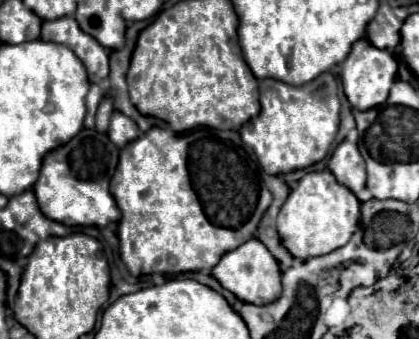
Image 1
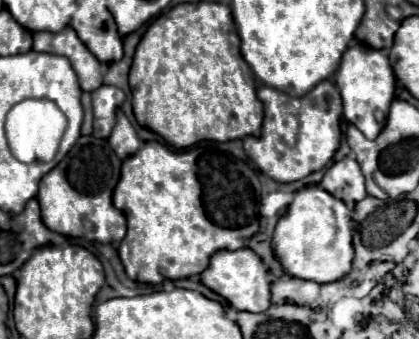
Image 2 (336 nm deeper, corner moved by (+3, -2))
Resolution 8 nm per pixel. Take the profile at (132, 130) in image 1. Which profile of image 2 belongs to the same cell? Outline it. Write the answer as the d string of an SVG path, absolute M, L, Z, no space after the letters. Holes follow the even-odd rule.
M118 111L118 119L116 119L116 125L114 125L108 141L110 141L110 147L114 147L114 153L120 159L134 155L142 145L134 127L132 127L132 123L126 119L126 115L122 111Z

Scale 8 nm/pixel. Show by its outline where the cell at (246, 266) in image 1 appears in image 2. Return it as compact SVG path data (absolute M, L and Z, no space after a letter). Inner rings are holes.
M238 249L238 251L218 251L212 255L208 269L200 275L202 283L224 297L232 307L238 311L252 311L262 313L270 307L270 283L268 283L268 269L262 259L252 249Z

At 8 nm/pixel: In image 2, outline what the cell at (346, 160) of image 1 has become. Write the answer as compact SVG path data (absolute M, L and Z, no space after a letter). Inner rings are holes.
M348 155L342 161L336 161L326 171L324 179L320 181L320 187L332 193L334 197L342 199L348 209L354 209L354 205L366 197L364 175L354 155Z

